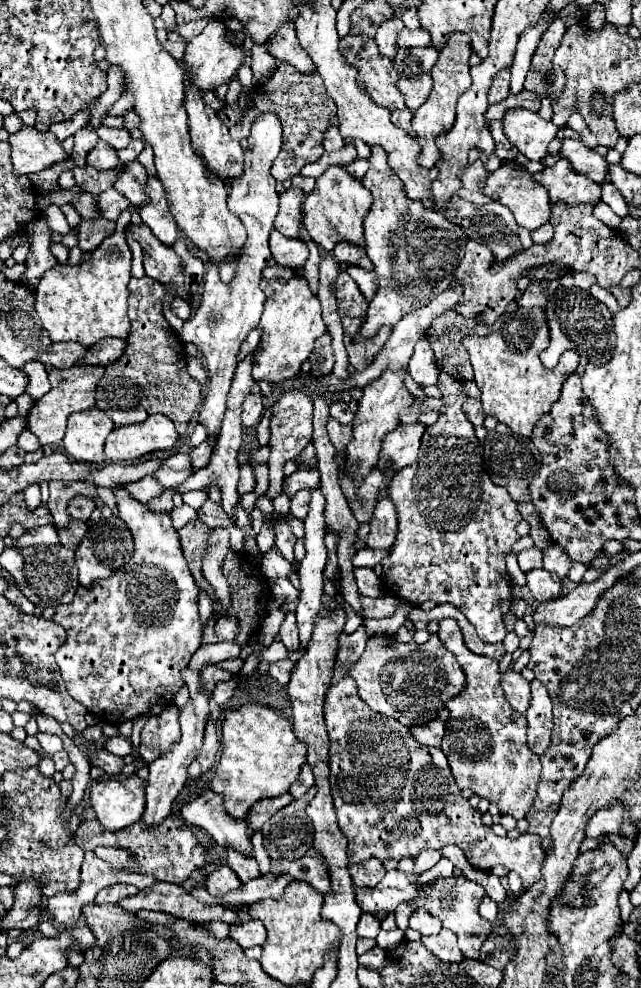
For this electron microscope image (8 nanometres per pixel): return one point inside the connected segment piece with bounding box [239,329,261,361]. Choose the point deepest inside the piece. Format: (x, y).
(251, 343)

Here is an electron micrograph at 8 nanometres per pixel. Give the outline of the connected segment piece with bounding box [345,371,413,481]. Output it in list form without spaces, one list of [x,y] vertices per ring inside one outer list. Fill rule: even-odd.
[[[405,371],[383,373],[383,377],[375,381],[375,385],[367,385],[367,389],[363,389],[363,397],[359,401],[359,409],[353,419],[353,441],[347,447],[347,459],[345,459],[347,473],[355,475],[359,481],[363,481],[363,477],[375,467],[381,441],[389,431],[393,431],[399,425],[399,413],[413,403],[413,395],[403,385],[403,377]]]

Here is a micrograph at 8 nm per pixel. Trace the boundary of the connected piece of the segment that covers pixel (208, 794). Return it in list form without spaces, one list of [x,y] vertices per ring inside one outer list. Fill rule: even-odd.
[[[211,789],[205,791],[205,801],[191,801],[183,805],[181,817],[191,825],[203,827],[221,847],[231,847],[247,857],[253,857],[251,835],[245,819],[229,817],[223,807],[223,797]]]

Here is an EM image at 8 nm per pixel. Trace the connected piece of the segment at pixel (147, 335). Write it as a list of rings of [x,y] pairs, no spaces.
[[[141,277],[131,279],[127,289],[131,319],[127,347],[115,363],[105,367],[105,375],[97,385],[95,407],[107,413],[115,427],[143,423],[149,415],[163,413],[175,423],[177,433],[183,435],[201,405],[201,385],[187,373],[185,347],[178,336],[172,336],[171,327],[163,317],[161,299],[165,297],[165,287],[151,277]]]

